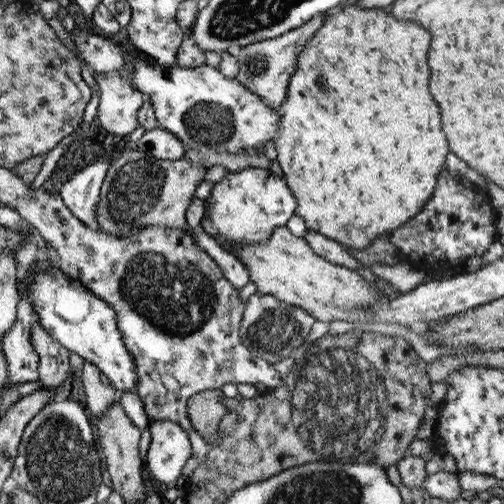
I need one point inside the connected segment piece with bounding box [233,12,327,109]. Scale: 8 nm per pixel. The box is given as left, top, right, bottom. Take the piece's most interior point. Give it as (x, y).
(265, 67)

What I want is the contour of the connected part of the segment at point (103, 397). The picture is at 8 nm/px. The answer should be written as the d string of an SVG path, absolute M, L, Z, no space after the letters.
M85 362L81 368L81 382L85 393L85 404L89 409L88 418L91 422L97 419L113 401L117 400L118 392L113 388L105 373L91 362Z

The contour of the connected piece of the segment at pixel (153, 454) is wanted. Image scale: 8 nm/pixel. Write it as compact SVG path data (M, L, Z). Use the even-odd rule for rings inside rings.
M175 421L149 422L148 430L150 443L143 463L157 482L170 486L191 456L191 443Z

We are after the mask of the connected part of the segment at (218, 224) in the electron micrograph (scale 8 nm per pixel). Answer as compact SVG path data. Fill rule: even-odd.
M247 167L227 172L219 182L212 183L209 197L204 200L200 226L203 233L212 236L220 247L231 253L231 246L235 244L265 242L273 228L286 226L295 208L295 198L285 180L269 170Z

